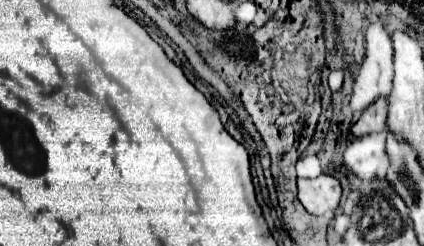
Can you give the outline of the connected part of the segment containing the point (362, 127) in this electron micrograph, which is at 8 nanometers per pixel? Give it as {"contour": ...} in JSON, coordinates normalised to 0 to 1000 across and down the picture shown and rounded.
{"contour":[[[903,390],[894,407],[884,407],[851,463],[851,480],[833,512],[833,545],[837,553],[856,553],[856,545],[875,545],[875,537],[908,528],[908,472],[913,472],[913,398]]]}

